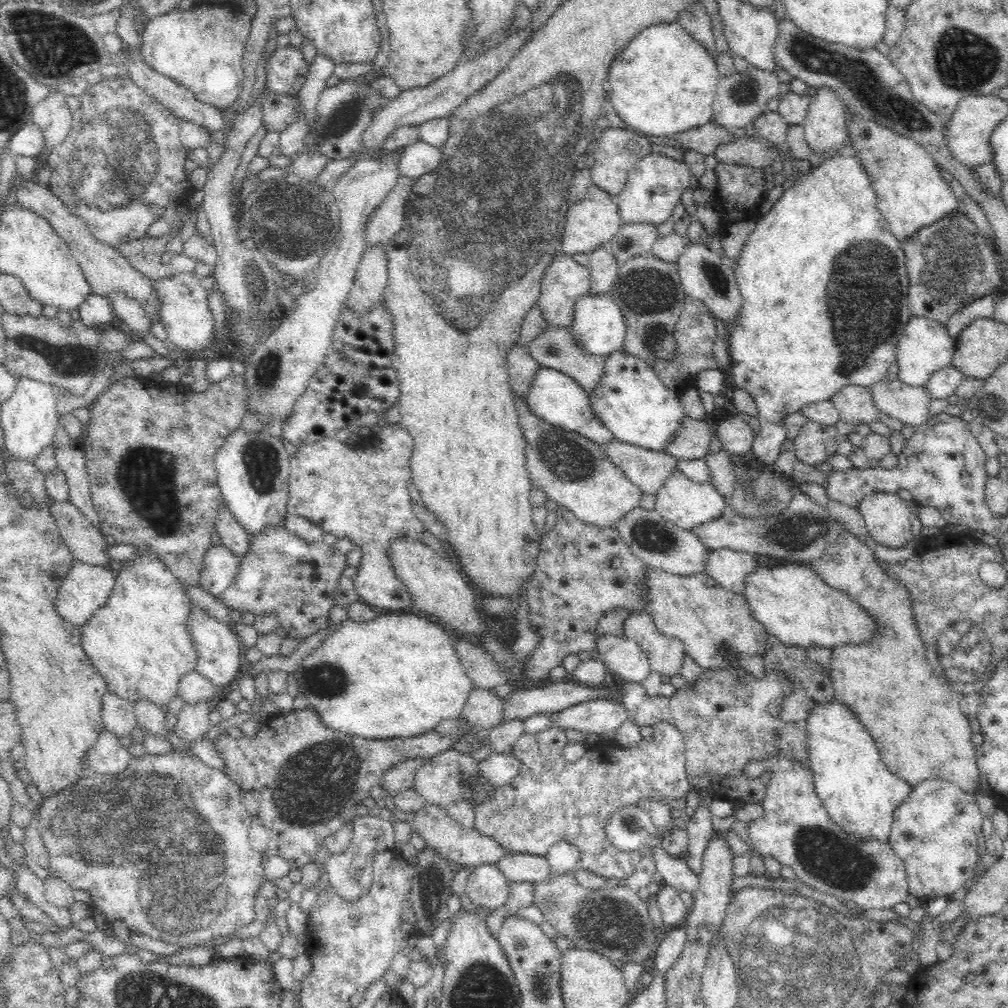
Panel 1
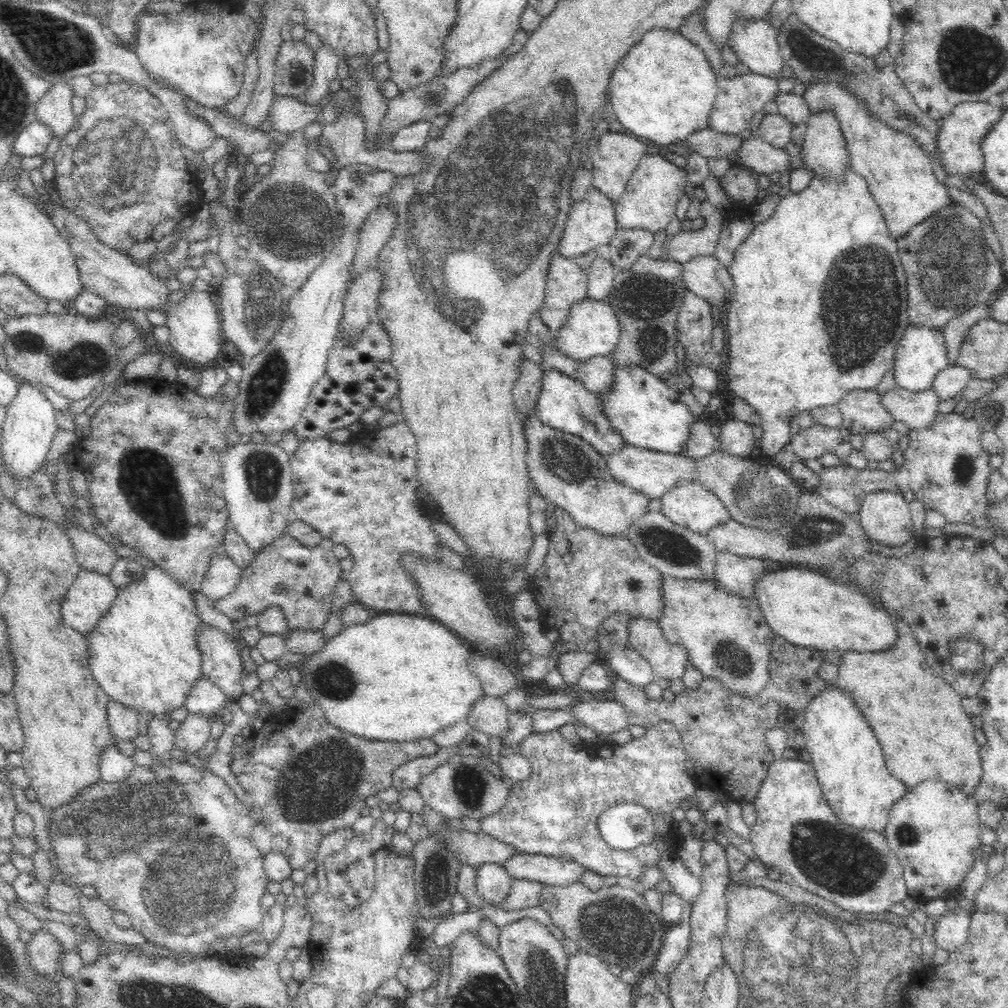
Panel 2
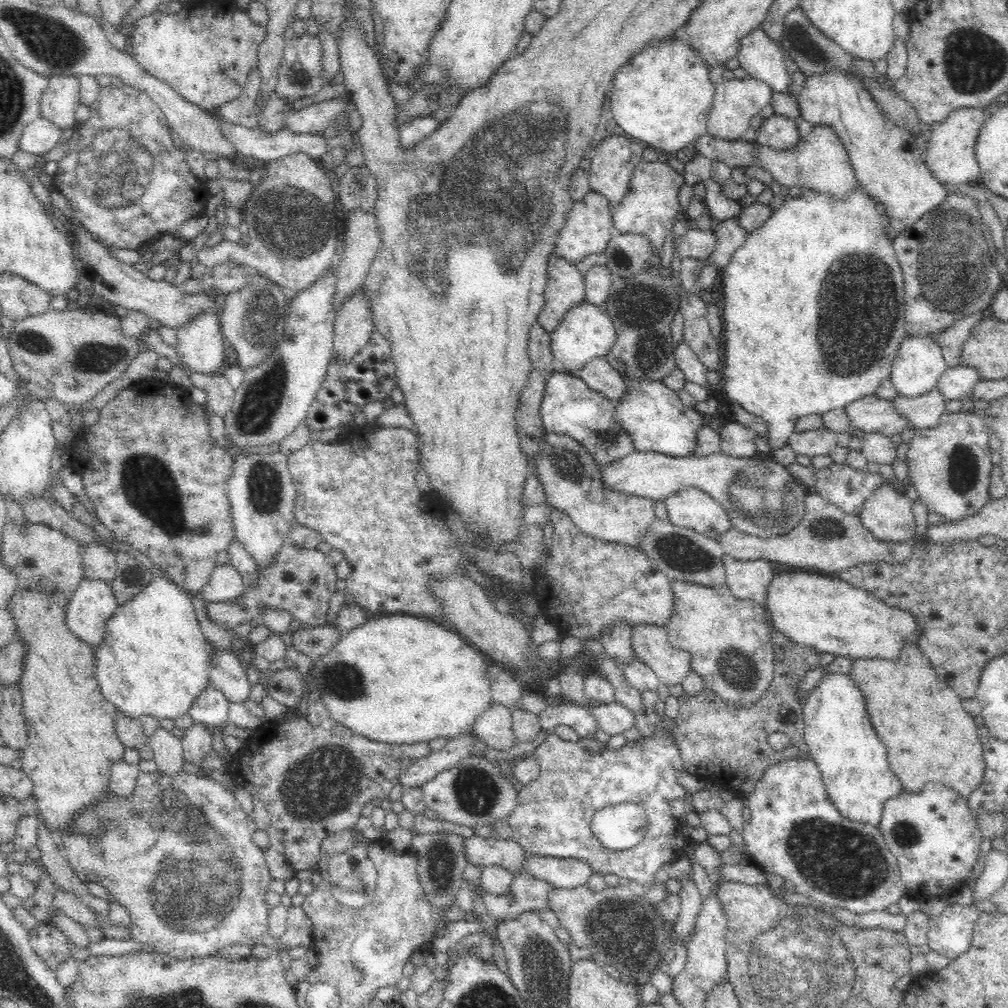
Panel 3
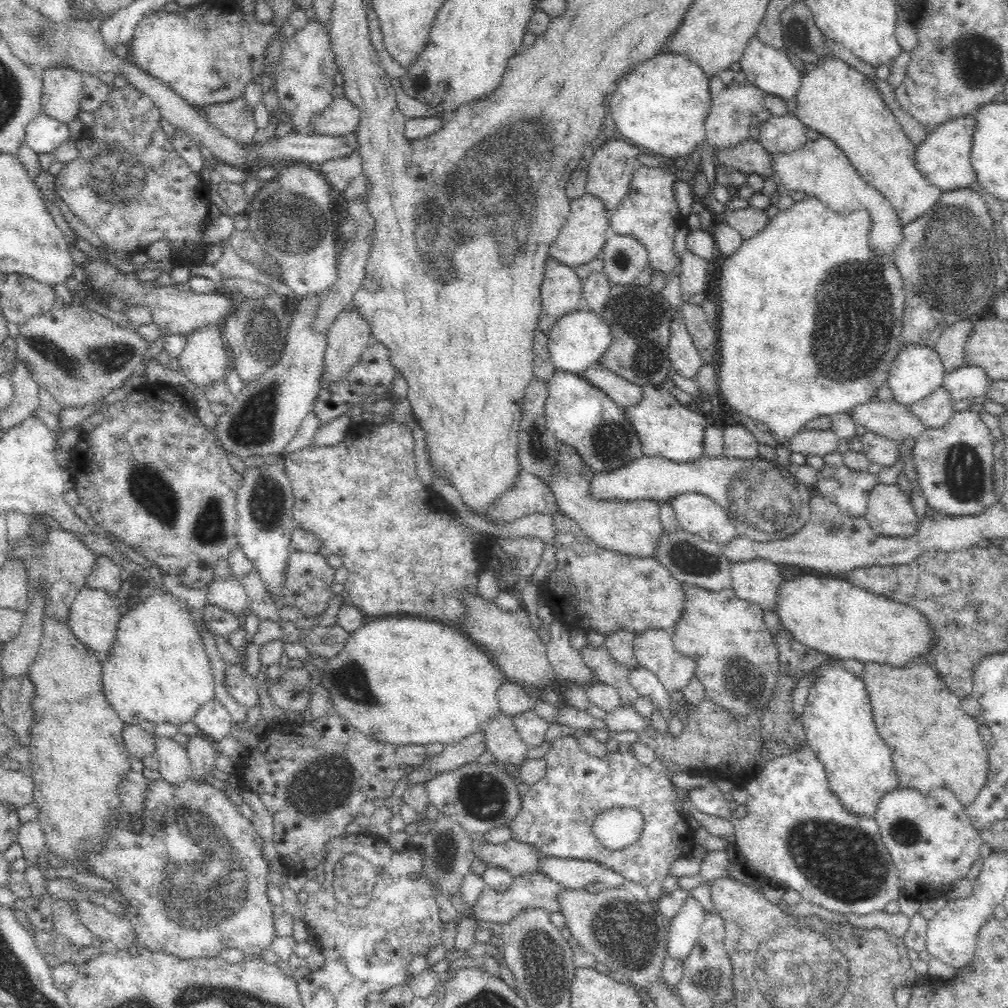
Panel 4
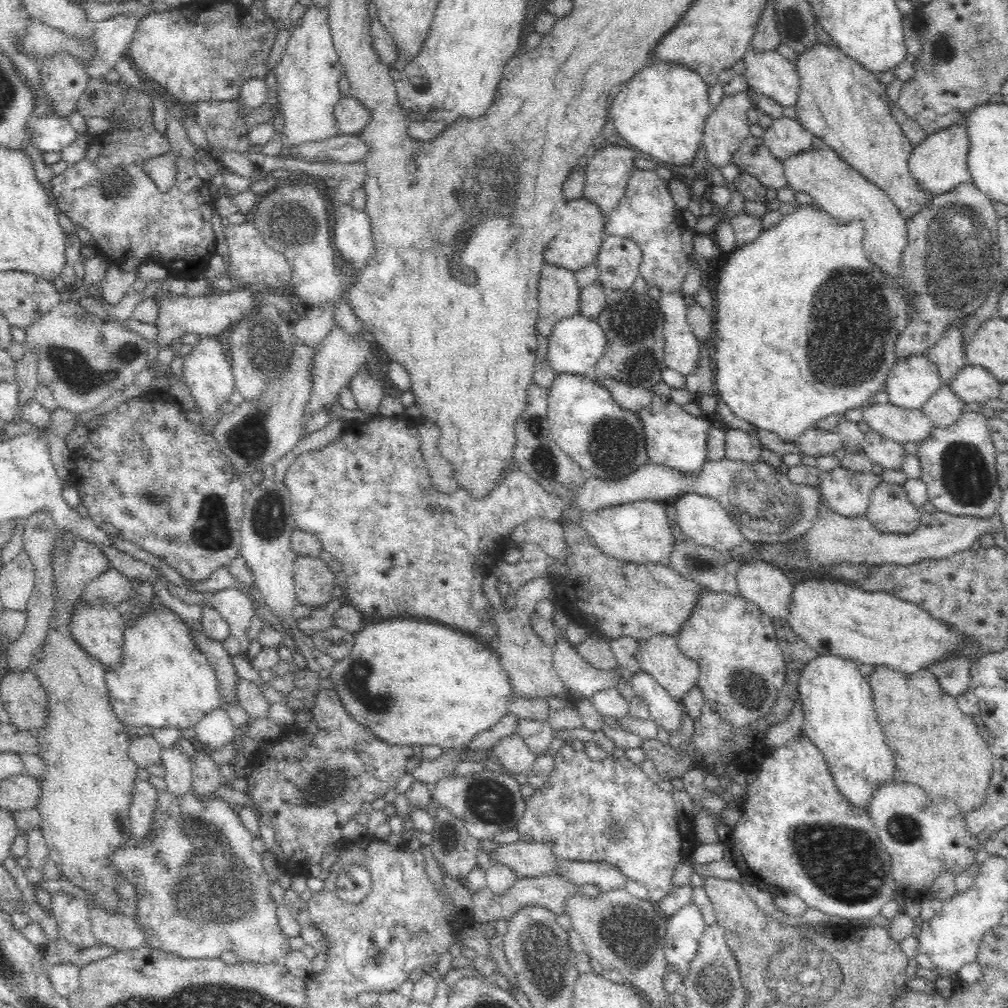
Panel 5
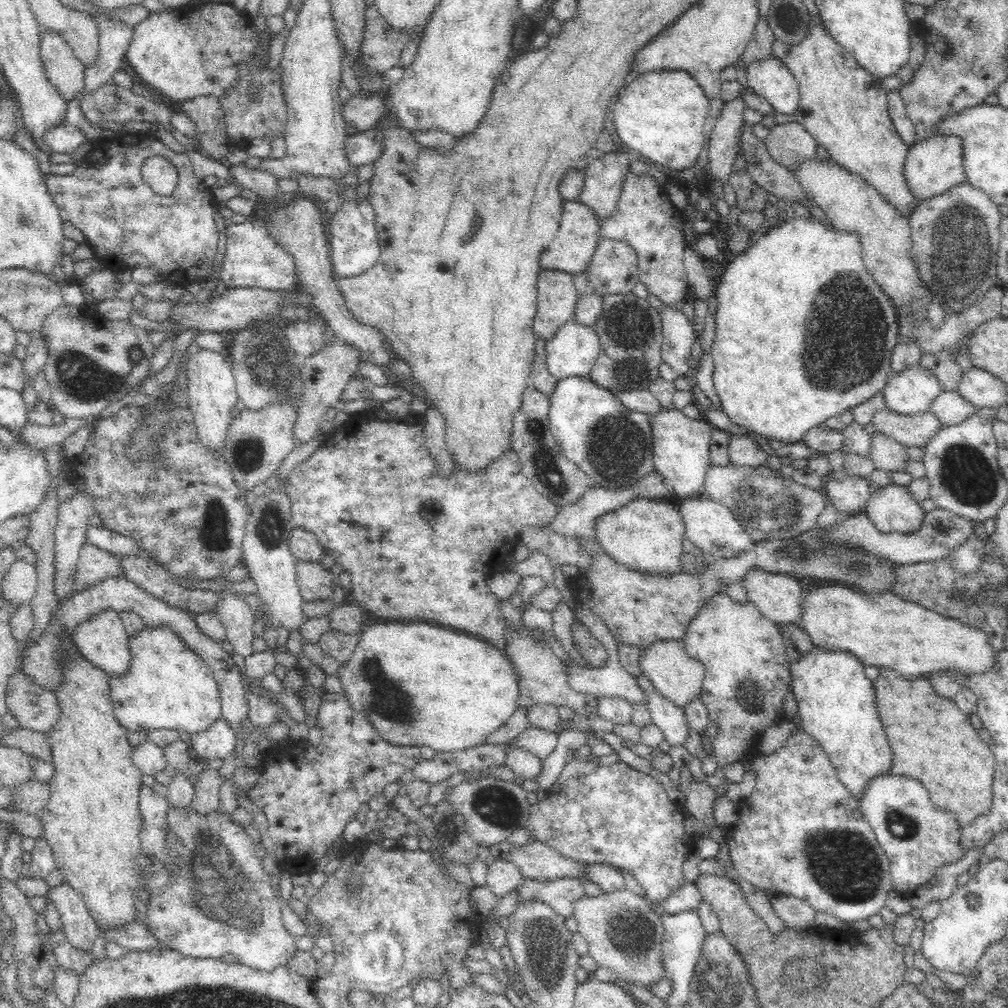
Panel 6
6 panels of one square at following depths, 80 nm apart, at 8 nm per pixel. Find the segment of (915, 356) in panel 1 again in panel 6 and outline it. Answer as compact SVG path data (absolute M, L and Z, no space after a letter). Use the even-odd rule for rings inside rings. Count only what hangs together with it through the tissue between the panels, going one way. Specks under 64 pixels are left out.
M914 364L910 368L902 370L902 372L890 374L882 390L885 407L896 414L918 414L930 411L930 404L934 402L941 391L935 373L931 370L926 370L919 364Z

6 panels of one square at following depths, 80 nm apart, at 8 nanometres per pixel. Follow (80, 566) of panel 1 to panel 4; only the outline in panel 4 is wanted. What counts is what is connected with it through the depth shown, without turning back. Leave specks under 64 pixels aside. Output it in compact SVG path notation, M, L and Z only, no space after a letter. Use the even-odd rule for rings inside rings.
M84 586L70 606L68 626L72 634L97 657L104 660L116 640L119 608L110 595Z

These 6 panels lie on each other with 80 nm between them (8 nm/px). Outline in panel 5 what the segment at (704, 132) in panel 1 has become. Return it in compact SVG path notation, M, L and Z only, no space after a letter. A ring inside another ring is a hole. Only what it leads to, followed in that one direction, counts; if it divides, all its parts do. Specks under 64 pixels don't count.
M748 135L732 154L732 162L740 171L755 176L766 188L788 187L781 161L772 155L762 138Z

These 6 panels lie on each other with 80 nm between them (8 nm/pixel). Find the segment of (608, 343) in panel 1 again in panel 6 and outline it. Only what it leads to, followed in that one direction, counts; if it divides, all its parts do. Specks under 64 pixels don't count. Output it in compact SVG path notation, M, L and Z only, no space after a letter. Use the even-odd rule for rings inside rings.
M576 321L562 324L545 342L549 373L558 380L568 376L588 376L600 354L600 341L593 326Z

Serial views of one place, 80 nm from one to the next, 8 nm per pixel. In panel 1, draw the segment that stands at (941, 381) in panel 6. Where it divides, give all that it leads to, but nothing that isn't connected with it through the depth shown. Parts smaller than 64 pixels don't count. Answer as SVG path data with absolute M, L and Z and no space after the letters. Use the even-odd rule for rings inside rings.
M998 292L980 296L978 300L964 306L959 313L953 314L946 324L951 339L956 341L960 332L977 318L992 318L997 296Z

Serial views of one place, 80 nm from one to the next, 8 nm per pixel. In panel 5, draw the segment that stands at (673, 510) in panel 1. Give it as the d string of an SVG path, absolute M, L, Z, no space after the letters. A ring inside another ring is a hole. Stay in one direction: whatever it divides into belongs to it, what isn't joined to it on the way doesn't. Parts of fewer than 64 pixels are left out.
M686 493L676 500L674 508L676 509L676 522L682 533L700 546L709 546L728 555L732 548L738 548L745 540L729 513L714 498Z

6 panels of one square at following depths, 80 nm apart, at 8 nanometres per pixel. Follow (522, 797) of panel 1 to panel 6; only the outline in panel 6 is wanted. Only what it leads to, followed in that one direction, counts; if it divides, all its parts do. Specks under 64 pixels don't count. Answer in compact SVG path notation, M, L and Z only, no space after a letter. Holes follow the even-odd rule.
M578 754L566 758L560 778L541 792L538 802L530 806L524 828L534 835L534 840L545 842L566 858L588 865L605 863L628 870L644 888L645 898L659 903L685 883L682 864L694 846L693 835L684 831L684 811L652 776L634 770L620 760L609 766L597 765Z

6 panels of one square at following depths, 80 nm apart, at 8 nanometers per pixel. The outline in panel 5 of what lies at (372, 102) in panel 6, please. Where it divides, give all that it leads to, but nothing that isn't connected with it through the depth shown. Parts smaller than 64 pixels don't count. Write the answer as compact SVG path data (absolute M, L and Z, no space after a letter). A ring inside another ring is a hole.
M342 96L333 112L340 135L358 135L371 119L371 111L352 96Z

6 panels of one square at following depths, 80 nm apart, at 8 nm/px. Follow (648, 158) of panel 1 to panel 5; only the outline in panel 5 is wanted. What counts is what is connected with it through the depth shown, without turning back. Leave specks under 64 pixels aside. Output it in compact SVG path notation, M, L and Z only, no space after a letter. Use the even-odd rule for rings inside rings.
M636 168L630 175L622 200L615 210L606 216L604 232L608 235L629 238L640 247L642 258L639 264L639 274L646 281L648 288L650 286L654 288L655 286L659 288L660 292L678 292L678 290L681 290L682 282L684 282L684 276L688 274L688 260L683 252L682 237L689 231L682 210L676 206L672 195L670 195L668 181L659 177L656 170Z

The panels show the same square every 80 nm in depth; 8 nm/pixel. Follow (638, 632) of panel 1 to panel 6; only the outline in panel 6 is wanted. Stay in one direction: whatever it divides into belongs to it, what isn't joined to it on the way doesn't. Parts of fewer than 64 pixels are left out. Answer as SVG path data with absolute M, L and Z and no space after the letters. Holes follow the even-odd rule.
M656 640L650 646L640 649L640 668L643 676L655 686L660 696L671 700L676 706L684 708L694 698L701 698L704 680L704 665L695 658L688 656L684 643L680 640Z

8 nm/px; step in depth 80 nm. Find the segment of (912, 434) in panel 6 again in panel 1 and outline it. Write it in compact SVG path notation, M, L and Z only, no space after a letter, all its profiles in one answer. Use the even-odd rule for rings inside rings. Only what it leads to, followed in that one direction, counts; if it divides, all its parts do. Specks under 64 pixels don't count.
M848 384L838 390L831 400L843 420L853 424L872 424L883 414L872 401L872 393L866 387Z

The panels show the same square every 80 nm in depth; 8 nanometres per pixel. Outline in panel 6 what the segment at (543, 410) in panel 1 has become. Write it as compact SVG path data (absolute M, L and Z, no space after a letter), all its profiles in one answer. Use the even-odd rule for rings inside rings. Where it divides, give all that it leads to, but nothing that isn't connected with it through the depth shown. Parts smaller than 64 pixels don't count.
M568 376L558 380L549 397L549 427L557 447L596 485L608 490L626 489L655 472L652 427L646 413L626 408L611 390L600 388L588 376Z

